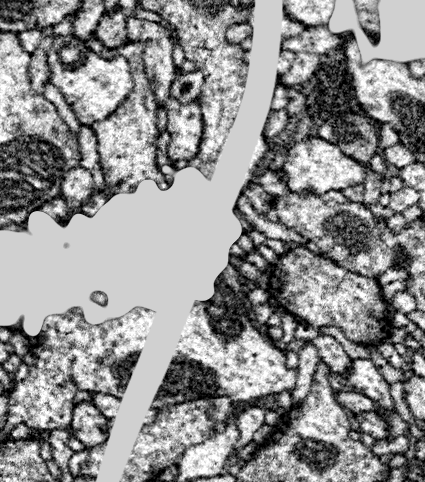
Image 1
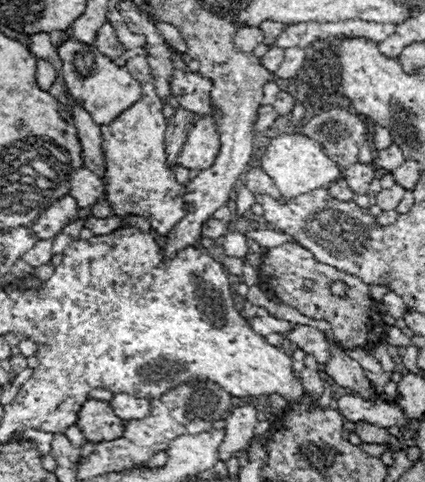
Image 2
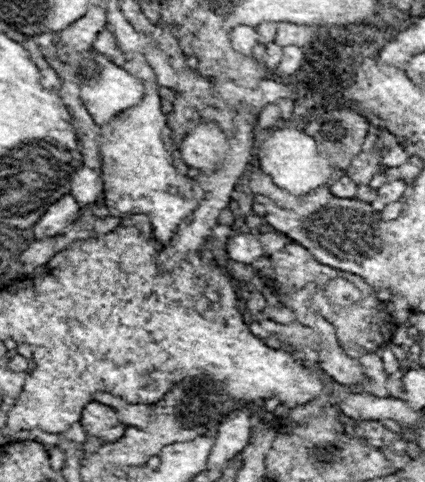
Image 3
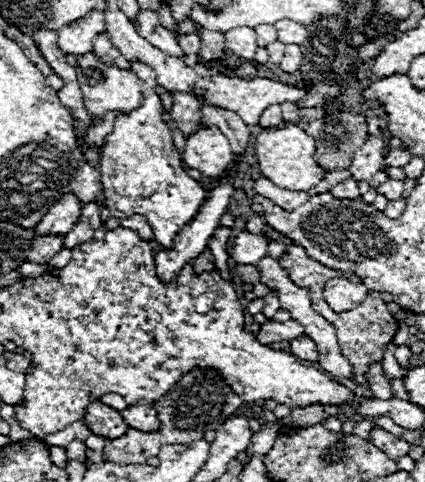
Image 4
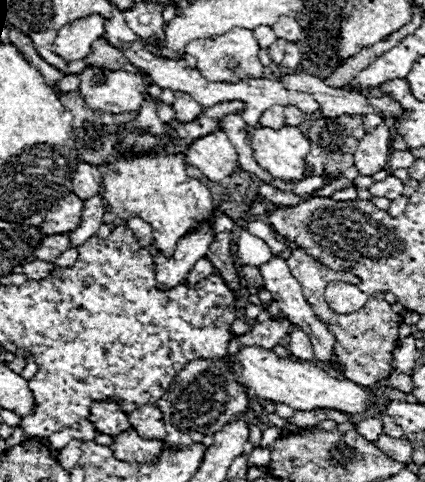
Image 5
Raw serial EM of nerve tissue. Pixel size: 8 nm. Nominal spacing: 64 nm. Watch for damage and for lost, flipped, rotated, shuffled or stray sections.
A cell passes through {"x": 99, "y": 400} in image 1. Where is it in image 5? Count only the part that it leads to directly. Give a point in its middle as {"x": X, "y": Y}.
{"x": 149, "y": 421}

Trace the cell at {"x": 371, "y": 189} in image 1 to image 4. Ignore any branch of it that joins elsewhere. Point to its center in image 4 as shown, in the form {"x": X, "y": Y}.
{"x": 371, "y": 158}

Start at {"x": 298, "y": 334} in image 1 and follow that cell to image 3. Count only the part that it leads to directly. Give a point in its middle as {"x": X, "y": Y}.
{"x": 262, "y": 329}

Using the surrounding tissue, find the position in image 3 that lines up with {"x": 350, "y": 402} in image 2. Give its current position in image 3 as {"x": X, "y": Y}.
{"x": 348, "y": 398}

